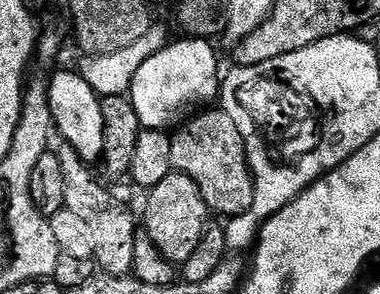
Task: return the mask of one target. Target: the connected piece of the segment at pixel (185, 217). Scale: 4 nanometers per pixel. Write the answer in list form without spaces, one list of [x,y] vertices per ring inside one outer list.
[[[170,174],[150,189],[146,196],[148,238],[159,247],[161,255],[172,260],[172,265],[182,265],[185,258],[197,250],[205,233],[203,219],[209,215],[209,209],[203,201],[201,190],[191,176]]]

